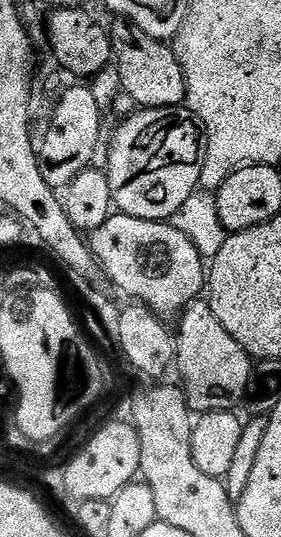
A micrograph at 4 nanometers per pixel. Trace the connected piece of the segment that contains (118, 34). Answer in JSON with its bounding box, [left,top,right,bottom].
[111,19,188,109]

